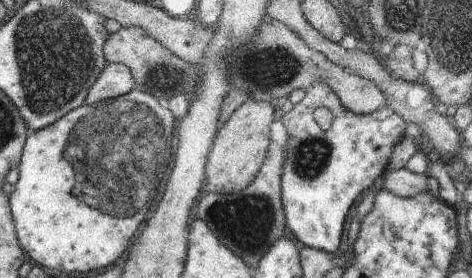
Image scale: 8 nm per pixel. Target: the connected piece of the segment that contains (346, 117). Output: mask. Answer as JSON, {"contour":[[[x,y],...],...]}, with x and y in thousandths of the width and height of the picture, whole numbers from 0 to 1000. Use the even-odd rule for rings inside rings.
{"contour":[[[667,295],[663,306],[657,306],[646,324],[646,345],[640,363],[621,381],[621,392],[614,392],[608,406],[602,406],[595,435],[608,464],[608,518],[606,518],[606,568],[600,597],[597,622],[597,734],[602,752],[602,770],[606,781],[606,809],[610,824],[610,842],[633,878],[650,885],[657,892],[667,892],[680,903],[691,903],[693,910],[714,910],[718,888],[722,888],[722,853],[727,853],[727,809],[731,809],[731,788],[735,788],[735,766],[744,752],[744,737],[752,730],[752,716],[769,694],[769,687],[782,687],[790,673],[794,651],[811,629],[811,615],[820,615],[820,597],[824,586],[824,568],[828,565],[828,547],[833,525],[850,504],[860,468],[860,435],[847,417],[841,414],[822,378],[807,381],[803,392],[797,392],[784,410],[756,414],[746,399],[739,399],[739,388],[733,388],[722,360],[716,353],[716,342],[697,313],[691,309],[684,295]],[[672,385],[693,385],[701,406],[706,406],[706,446],[695,471],[684,471],[680,457],[667,439],[663,406]]]}

